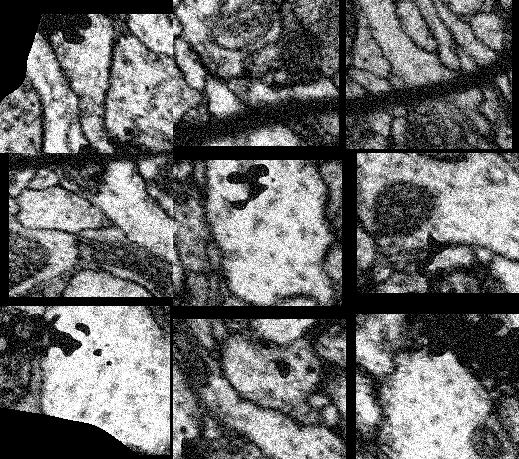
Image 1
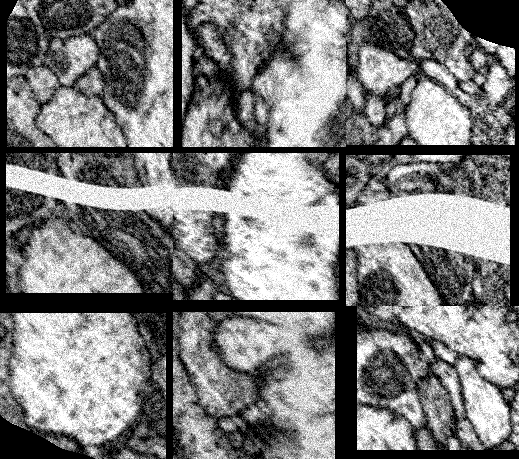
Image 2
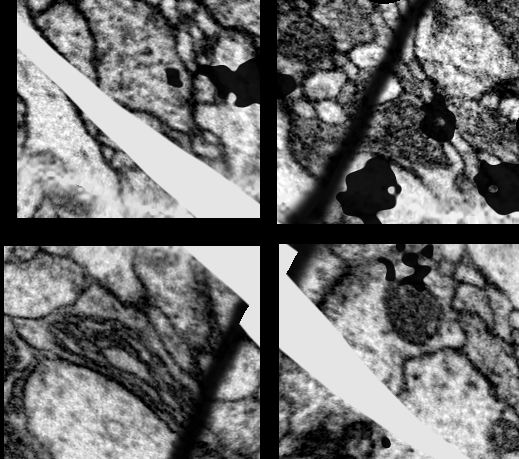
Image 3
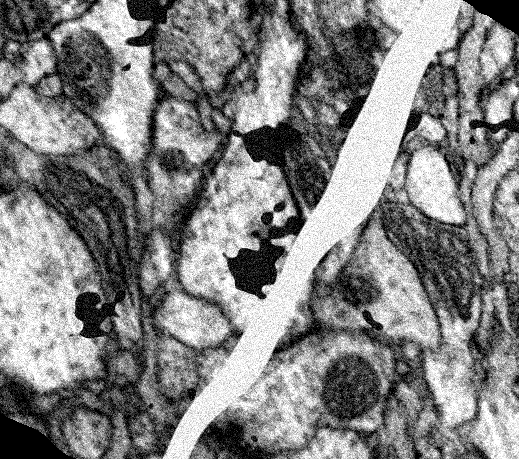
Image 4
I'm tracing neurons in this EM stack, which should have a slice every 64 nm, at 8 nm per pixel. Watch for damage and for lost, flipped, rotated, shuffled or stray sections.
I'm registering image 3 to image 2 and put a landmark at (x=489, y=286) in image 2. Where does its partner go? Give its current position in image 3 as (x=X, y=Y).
(x=461, y=130)

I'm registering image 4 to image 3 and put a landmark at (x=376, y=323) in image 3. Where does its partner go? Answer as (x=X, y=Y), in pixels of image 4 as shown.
(x=312, y=385)

